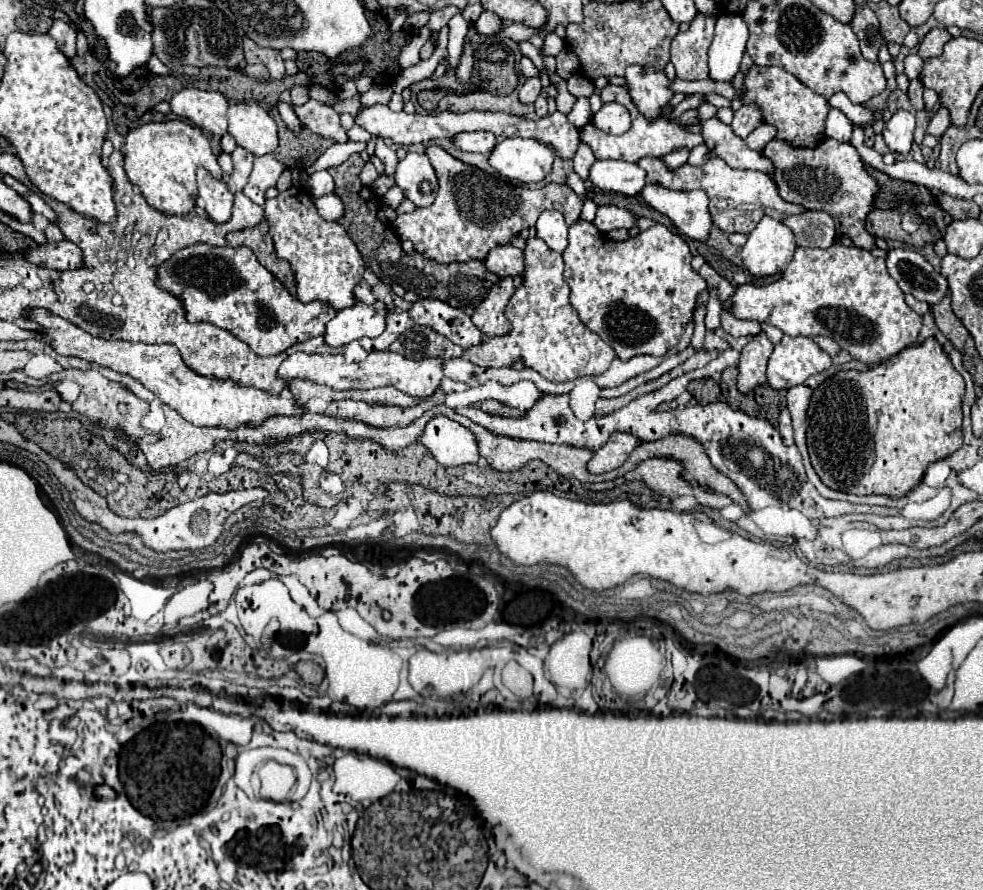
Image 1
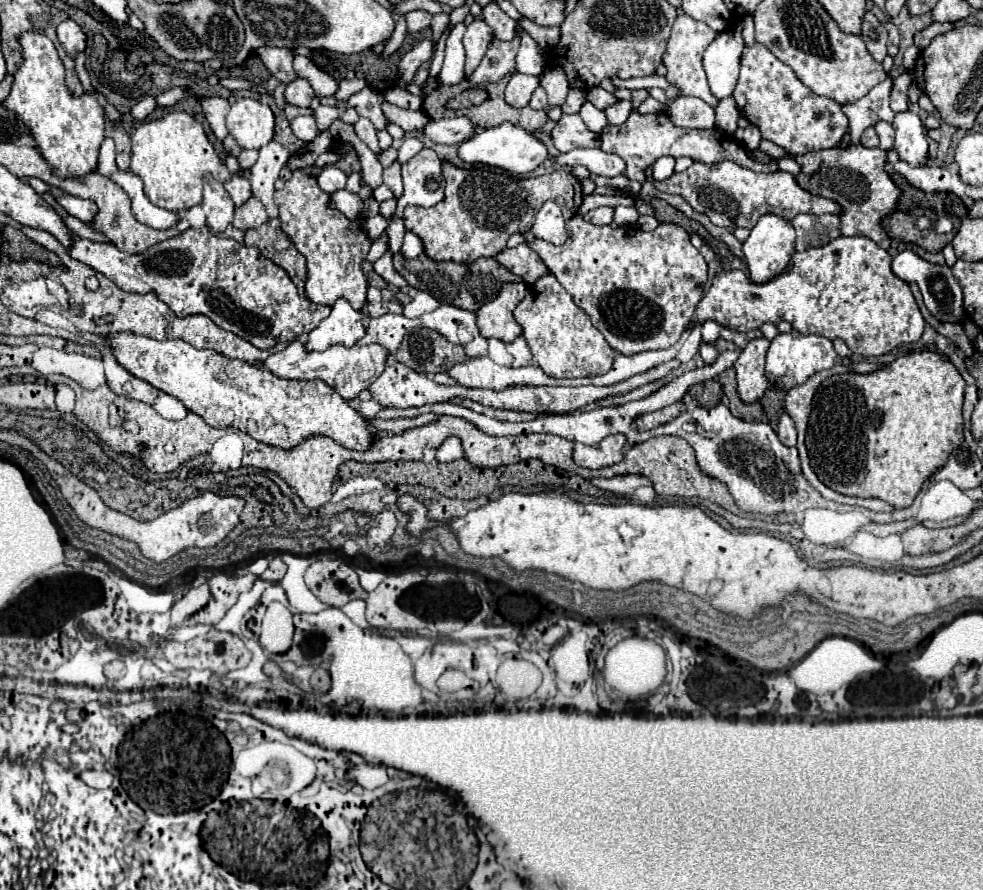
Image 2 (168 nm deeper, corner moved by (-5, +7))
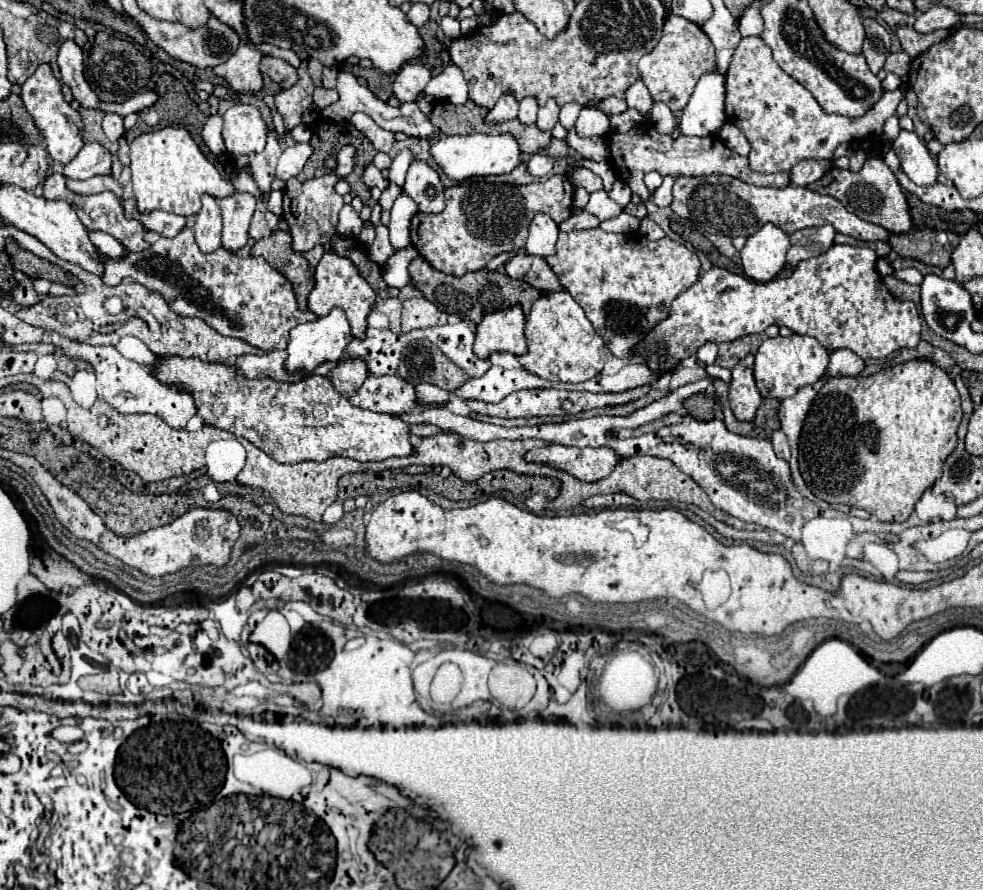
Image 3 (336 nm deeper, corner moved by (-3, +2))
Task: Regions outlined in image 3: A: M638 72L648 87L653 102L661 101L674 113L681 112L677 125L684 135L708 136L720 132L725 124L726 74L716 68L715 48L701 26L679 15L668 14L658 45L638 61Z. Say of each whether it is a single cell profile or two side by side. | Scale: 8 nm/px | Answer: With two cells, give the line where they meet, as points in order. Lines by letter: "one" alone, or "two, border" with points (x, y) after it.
A: two, border (715, 68), (704, 72), (699, 77), (681, 111)

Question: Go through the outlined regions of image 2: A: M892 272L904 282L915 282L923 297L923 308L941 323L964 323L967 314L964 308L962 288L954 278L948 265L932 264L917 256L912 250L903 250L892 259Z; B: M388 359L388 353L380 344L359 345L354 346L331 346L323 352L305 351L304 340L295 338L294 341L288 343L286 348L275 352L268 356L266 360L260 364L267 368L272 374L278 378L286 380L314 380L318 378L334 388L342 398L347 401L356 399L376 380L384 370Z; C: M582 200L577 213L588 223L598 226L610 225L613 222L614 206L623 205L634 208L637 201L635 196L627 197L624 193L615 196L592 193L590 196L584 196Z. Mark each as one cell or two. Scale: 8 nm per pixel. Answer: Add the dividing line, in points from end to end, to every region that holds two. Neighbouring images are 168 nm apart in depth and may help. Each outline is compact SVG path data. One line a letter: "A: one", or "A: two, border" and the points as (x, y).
A: one
B: one
C: two, border (612, 208), (609, 205), (600, 205), (590, 209), (582, 216)

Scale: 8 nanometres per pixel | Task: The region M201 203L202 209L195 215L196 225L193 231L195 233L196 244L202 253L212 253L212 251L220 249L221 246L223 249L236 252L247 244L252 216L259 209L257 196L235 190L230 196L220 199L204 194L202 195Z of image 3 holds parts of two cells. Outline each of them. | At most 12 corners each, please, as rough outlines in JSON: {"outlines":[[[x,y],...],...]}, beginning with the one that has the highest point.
{"outlines":[[[235,190],[218,200],[222,248],[246,245],[257,196]],[[204,194],[195,215],[196,244],[202,253],[222,245],[222,210]]]}

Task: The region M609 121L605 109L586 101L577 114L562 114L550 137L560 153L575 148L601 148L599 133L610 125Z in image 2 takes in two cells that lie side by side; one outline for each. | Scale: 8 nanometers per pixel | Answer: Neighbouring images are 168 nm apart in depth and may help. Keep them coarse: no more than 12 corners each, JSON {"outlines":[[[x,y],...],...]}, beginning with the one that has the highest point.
{"outlines":[[[590,101],[578,114],[586,127],[596,134],[610,125],[605,109],[596,108]],[[578,113],[562,114],[550,137],[560,153],[601,148]]]}

